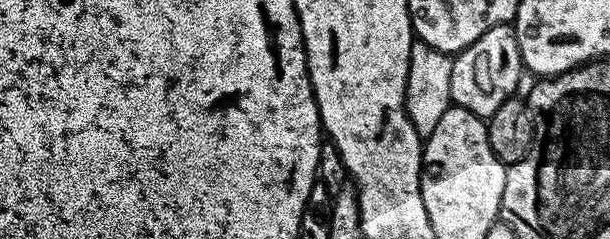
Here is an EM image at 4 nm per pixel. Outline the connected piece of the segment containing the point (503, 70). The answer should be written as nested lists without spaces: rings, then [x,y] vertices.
[[[512,24],[496,25],[491,27],[471,47],[467,47],[463,52],[453,57],[453,66],[451,67],[451,101],[452,104],[463,107],[471,111],[476,117],[487,119],[507,98],[514,96],[519,83],[519,75],[523,72],[521,63],[521,52],[517,42],[517,31]]]

